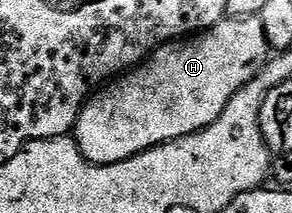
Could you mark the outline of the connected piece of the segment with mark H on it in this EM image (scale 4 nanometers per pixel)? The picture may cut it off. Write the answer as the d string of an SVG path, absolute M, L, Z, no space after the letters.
M260 16L229 17L184 39L168 41L150 53L140 65L120 74L90 96L77 116L77 146L92 165L114 165L137 153L154 149L157 145L198 133L200 129L215 123L233 96L244 85L251 83L251 79L255 79L255 75L259 75L265 65L270 64L269 55L271 48Z

